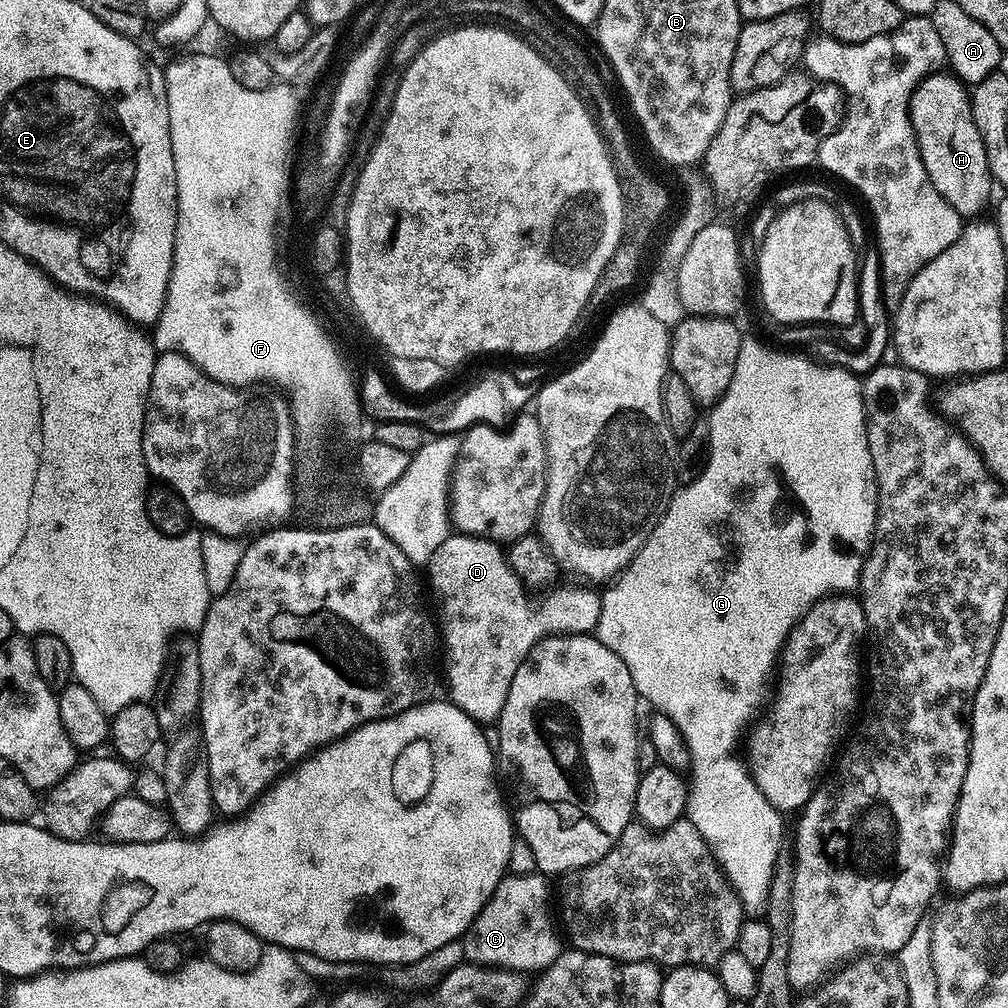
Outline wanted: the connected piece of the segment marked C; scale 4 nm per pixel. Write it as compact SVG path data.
M535 872L530 875L505 875L462 937L463 956L469 963L508 968L526 974L539 973L552 965L564 946L554 930L550 916L549 880Z

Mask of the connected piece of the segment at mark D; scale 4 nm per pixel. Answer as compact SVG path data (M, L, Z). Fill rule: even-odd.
M449 534L446 542L434 550L432 557L428 559L426 565L428 571L428 580L432 583L432 588L436 591L436 596L444 600L440 604L440 620L438 616L438 632L442 637L442 672L448 675L448 692L451 703L456 704L462 709L468 717L479 722L481 725L488 726L488 723L499 721L502 714L502 706L506 706L506 694L510 694L510 682L514 682L514 674L518 674L518 666L530 654L530 650L538 641L543 640L545 636L558 636L561 634L588 634L595 629L598 618L600 617L600 598L601 593L591 592L588 588L560 588L549 591L548 596L540 604L540 612L535 612L528 605L529 593L526 591L524 583L518 579L512 572L512 567L508 565L508 558L505 549L497 541L485 540L483 536L466 536L463 534Z

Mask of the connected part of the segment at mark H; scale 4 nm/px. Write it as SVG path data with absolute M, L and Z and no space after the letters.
M947 71L933 72L912 92L908 117L916 135L922 166L926 166L930 182L934 182L934 190L938 190L938 194L954 206L960 217L979 217L988 199L989 204L993 199L994 181L990 174L990 162L986 162L982 134L978 134L978 126L974 126L969 89Z

